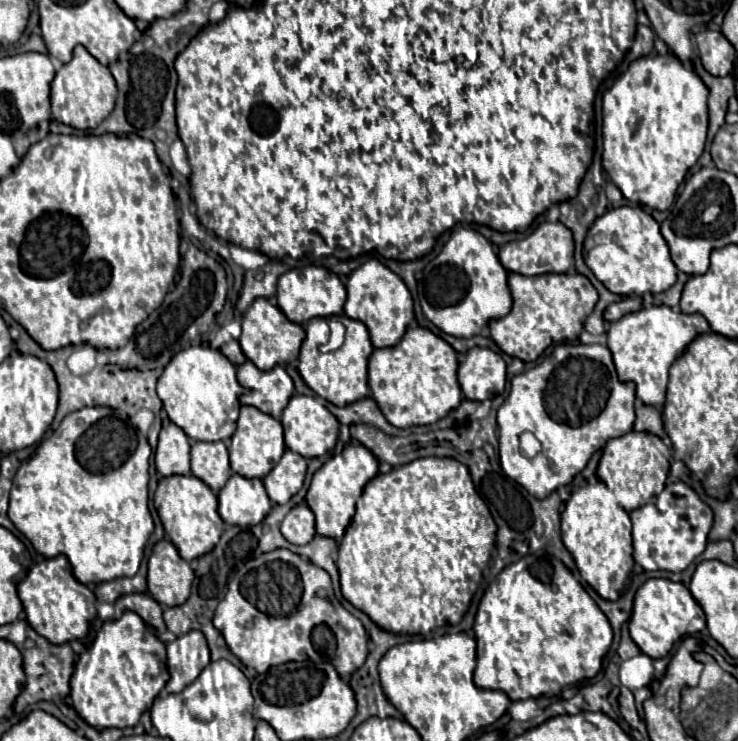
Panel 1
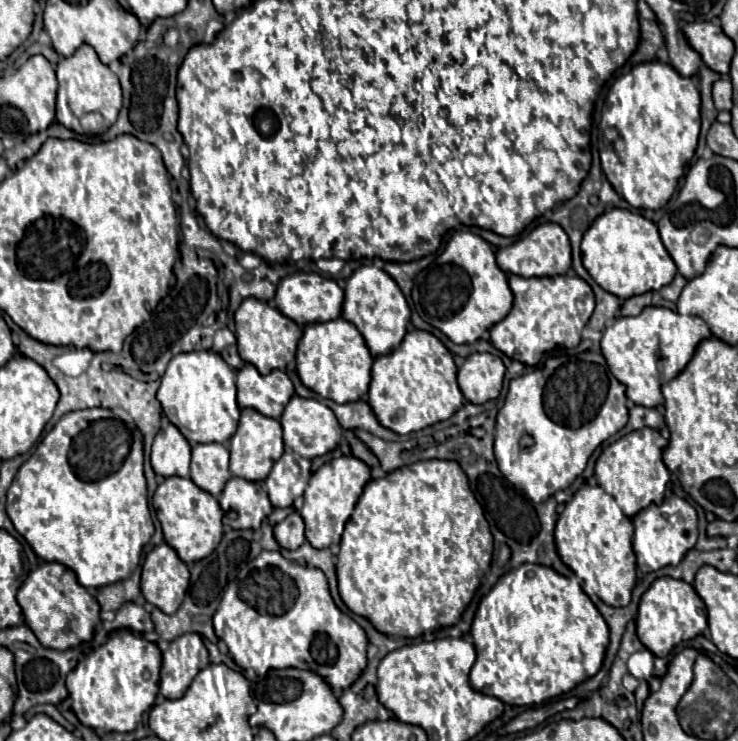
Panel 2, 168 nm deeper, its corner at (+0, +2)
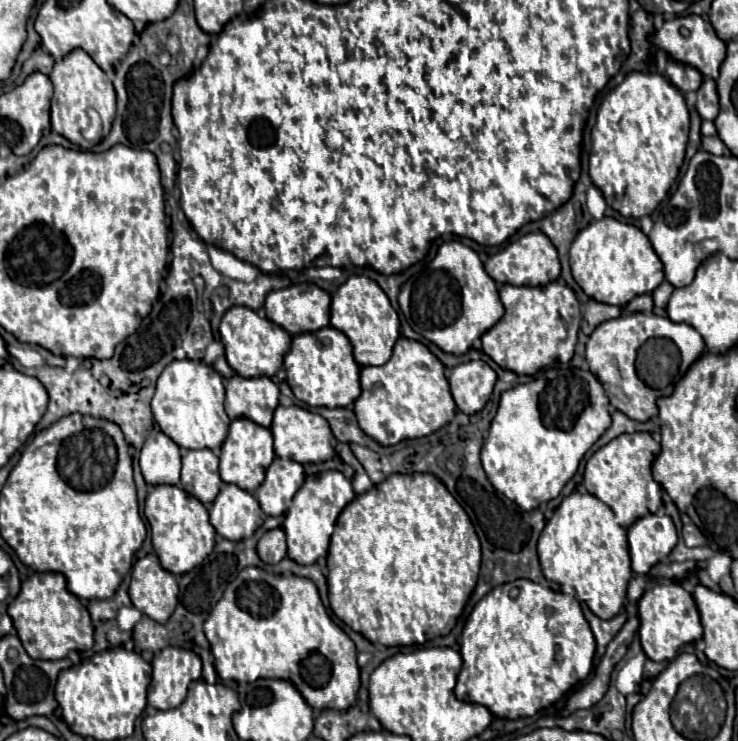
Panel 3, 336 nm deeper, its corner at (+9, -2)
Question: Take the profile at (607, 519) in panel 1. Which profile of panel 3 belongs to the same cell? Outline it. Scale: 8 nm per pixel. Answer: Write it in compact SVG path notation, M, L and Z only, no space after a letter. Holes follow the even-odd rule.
M572 492L570 496L562 500L554 516L546 522L546 528L542 530L540 540L538 540L538 558L540 558L544 578L550 584L556 582L562 592L568 592L576 596L578 600L586 602L586 606L598 618L610 620L618 616L624 608L628 582L633 575L632 568L630 568L630 554L628 554L627 529L614 522L612 510L604 502L598 502L598 498L594 498L592 494Z

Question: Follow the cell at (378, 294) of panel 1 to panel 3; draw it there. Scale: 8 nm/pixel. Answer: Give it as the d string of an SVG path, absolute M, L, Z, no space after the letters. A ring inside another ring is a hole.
M350 276L332 298L330 326L344 332L352 344L354 360L360 366L382 366L390 360L394 342L400 336L400 322L396 310L390 306L382 288L366 276Z

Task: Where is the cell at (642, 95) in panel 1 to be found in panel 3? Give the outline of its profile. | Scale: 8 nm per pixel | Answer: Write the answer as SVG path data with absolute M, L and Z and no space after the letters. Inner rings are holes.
M630 72L620 86L608 92L598 108L590 150L590 176L594 186L604 194L606 204L618 210L624 218L642 218L652 214L654 208L666 198L680 172L686 152L684 142L688 142L688 126L688 108L682 92L660 74Z

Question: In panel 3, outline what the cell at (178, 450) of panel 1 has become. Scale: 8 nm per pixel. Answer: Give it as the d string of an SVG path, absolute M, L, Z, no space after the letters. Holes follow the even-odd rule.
M158 426L144 442L140 454L140 468L146 484L180 482L180 448Z

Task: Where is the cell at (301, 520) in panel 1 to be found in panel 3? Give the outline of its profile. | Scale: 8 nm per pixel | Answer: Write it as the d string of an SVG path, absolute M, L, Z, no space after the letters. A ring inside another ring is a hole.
M282 528L268 530L258 542L258 556L264 564L278 564L286 558L286 536Z

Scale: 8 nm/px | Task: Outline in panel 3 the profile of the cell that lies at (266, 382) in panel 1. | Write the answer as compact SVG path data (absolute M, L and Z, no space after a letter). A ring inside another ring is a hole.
M236 374L226 380L226 414L230 420L248 418L268 428L278 406L278 396L280 390L270 378L242 378Z

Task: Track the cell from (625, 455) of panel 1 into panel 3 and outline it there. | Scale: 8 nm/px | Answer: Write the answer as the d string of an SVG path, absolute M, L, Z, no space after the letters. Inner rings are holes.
M648 432L620 434L618 438L602 446L598 452L594 452L592 458L586 462L585 494L592 494L604 504L608 504L612 508L614 522L622 528L632 526L638 518L644 518L646 514L656 514L662 506L660 484L656 484L652 478L652 462L658 452L660 444Z

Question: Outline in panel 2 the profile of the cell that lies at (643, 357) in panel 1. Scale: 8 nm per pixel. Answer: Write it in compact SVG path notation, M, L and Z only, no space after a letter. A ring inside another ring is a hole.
M647 306L639 316L621 316L607 324L601 352L615 378L627 386L627 398L641 406L661 406L661 384L675 378L691 360L697 344L709 338L707 324L697 316L681 316L669 308Z

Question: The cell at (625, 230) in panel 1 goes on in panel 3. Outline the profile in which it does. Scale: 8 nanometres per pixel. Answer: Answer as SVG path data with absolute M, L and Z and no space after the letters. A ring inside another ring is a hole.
M614 218L594 220L586 230L578 232L578 238L570 248L570 268L574 280L590 298L620 308L634 296L650 294L664 280L664 266L646 234L636 226Z

